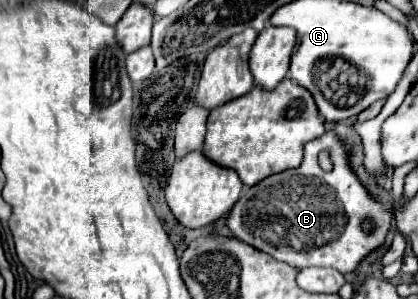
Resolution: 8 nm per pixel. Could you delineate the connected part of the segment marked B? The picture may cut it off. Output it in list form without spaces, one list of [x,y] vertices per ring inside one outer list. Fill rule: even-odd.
[[[325,132],[305,144],[305,158],[299,168],[279,172],[245,188],[227,218],[227,226],[235,238],[291,264],[297,270],[329,266],[341,274],[351,274],[367,254],[383,246],[385,236],[391,230],[393,212],[395,202],[375,200],[361,184],[351,166],[351,150],[343,138],[337,132]],[[321,150],[331,152],[331,172],[323,172],[317,164],[317,154]],[[365,218],[375,220],[375,234],[363,232],[361,222]]]

